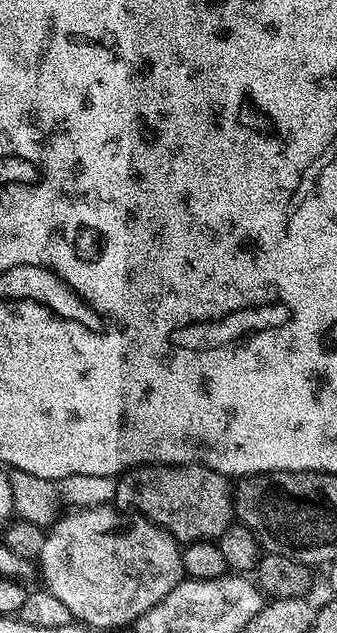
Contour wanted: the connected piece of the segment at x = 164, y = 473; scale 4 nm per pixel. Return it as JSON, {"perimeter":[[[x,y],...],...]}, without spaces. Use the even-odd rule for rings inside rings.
{"perimeter":[[[139,466],[117,481],[113,505],[124,511],[133,507],[142,517],[167,530],[179,544],[214,542],[236,518],[231,479],[207,466]]]}

